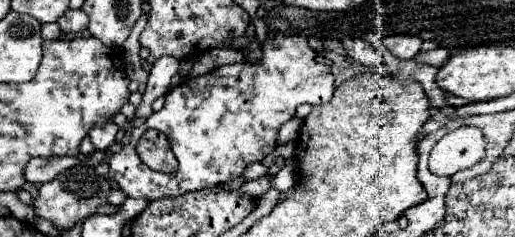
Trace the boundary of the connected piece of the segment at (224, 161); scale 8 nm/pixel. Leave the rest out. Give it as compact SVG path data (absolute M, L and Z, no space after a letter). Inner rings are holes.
M276 35L272 39L266 39L264 55L258 65L248 63L232 63L218 67L212 73L206 73L196 79L182 81L174 91L166 95L166 103L158 113L152 113L142 125L132 129L128 145L116 155L110 155L110 177L118 183L118 187L126 193L126 197L134 199L162 199L162 197L178 197L188 191L198 191L204 187L216 187L228 181L234 181L244 173L244 169L254 163L262 161L268 153L276 149L276 137L282 123L290 121L294 117L294 111L302 103L310 105L324 105L330 101L334 93L334 75L330 73L330 67L316 63L316 53L310 49L306 37L284 37ZM158 129L162 131L170 147L174 151L174 157L178 159L178 171L172 175L158 175L158 171L152 171L148 165L144 165L134 149L138 139L144 131Z

